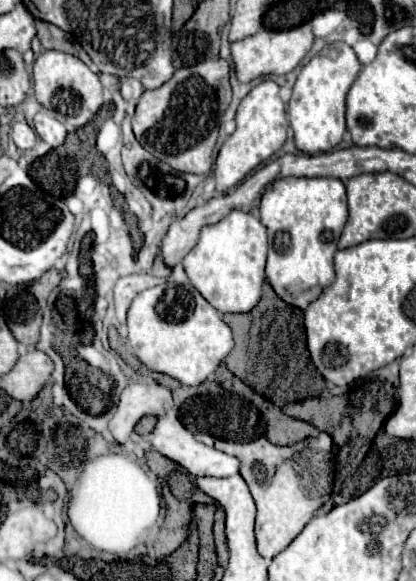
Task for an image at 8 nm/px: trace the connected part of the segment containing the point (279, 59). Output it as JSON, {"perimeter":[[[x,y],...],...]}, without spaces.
{"perimeter":[[[302,24],[302,26],[290,28],[290,30],[280,30],[280,32],[262,30],[254,36],[240,40],[240,42],[232,42],[230,52],[232,52],[232,60],[234,60],[236,78],[246,84],[260,76],[270,76],[270,74],[284,76],[300,64],[300,60],[308,54],[312,42],[314,42],[314,38],[312,38],[310,24]]]}

